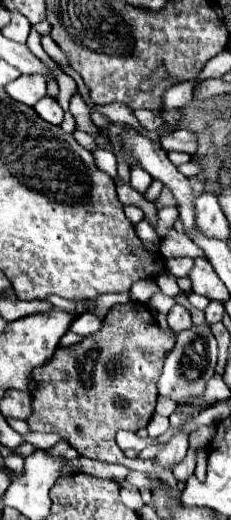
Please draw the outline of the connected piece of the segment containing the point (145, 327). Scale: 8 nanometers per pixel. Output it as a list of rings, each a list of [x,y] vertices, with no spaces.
[[[144,303],[114,305],[104,317],[100,331],[84,337],[72,347],[56,349],[54,357],[34,371],[38,385],[32,393],[32,403],[36,411],[26,423],[32,431],[60,435],[82,457],[124,465],[145,474],[154,471],[161,481],[182,492],[186,483],[181,481],[194,475],[194,449],[212,439],[214,425],[204,425],[190,433],[190,451],[172,472],[163,470],[152,459],[124,457],[114,441],[114,435],[120,429],[136,431],[146,427],[152,419],[158,399],[160,371],[174,343],[176,335],[162,331]]]

